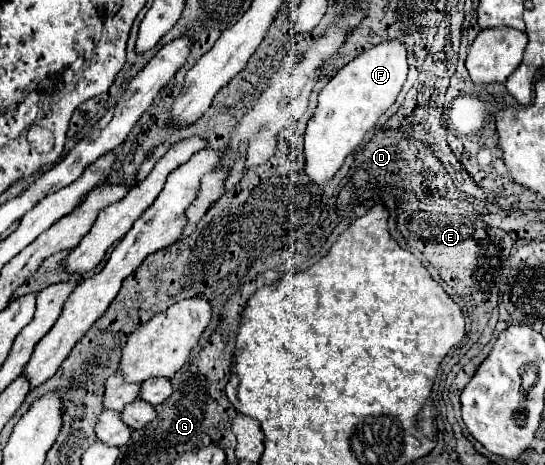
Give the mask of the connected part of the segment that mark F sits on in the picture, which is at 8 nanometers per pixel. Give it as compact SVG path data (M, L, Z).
M392 40L356 56L322 88L318 106L304 134L304 172L314 184L326 186L332 180L332 176L342 168L346 156L362 144L366 132L372 130L380 116L396 102L396 96L406 82L406 74L406 48L400 40Z

